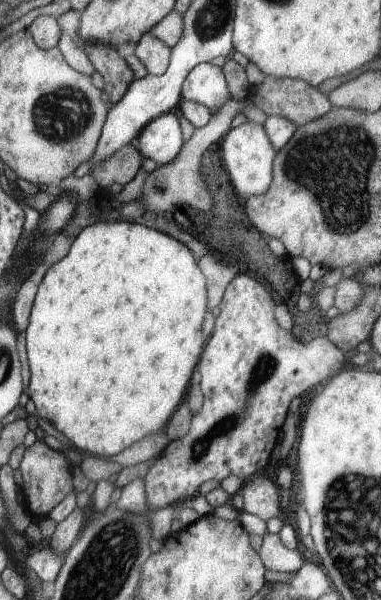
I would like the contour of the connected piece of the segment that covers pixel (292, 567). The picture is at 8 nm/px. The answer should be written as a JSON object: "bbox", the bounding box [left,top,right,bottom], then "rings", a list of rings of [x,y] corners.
{"bbox":[258,531,303,572],"rings":[[[267,531],[263,534],[263,545],[258,551],[265,565],[273,571],[296,572],[303,567],[303,557],[298,550],[290,550],[283,545],[279,534]]]}

